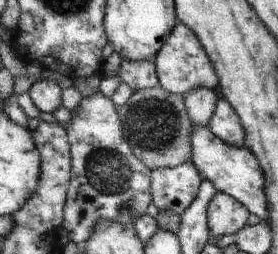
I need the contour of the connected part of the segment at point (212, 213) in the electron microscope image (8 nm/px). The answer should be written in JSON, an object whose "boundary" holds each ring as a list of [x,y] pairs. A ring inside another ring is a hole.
{"boundary":[[[216,191],[206,206],[208,235],[228,236],[238,232],[246,225],[248,211],[227,194]]]}

